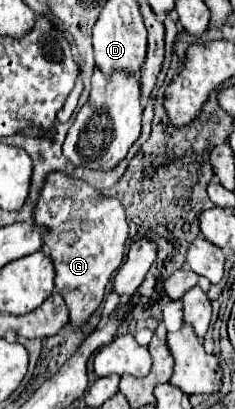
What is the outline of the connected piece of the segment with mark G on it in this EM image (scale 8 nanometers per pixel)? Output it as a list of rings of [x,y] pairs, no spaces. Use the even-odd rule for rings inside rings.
[[[55,172],[41,190],[33,218],[37,224],[49,228],[43,252],[53,260],[57,272],[55,292],[67,304],[69,324],[73,328],[83,328],[103,302],[105,286],[123,260],[127,240],[125,210],[119,200],[101,196],[87,182]]]

